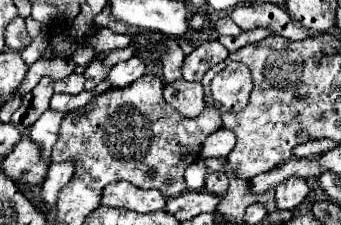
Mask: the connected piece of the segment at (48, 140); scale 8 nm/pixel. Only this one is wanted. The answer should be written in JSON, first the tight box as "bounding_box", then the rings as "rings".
{"bounding_box":[30,110,64,158],"rings":[[[46,110],[46,112],[38,118],[38,122],[30,128],[30,138],[40,144],[44,158],[50,158],[52,144],[54,144],[56,138],[58,138],[58,130],[60,130],[62,118],[64,118],[62,112]]]}

